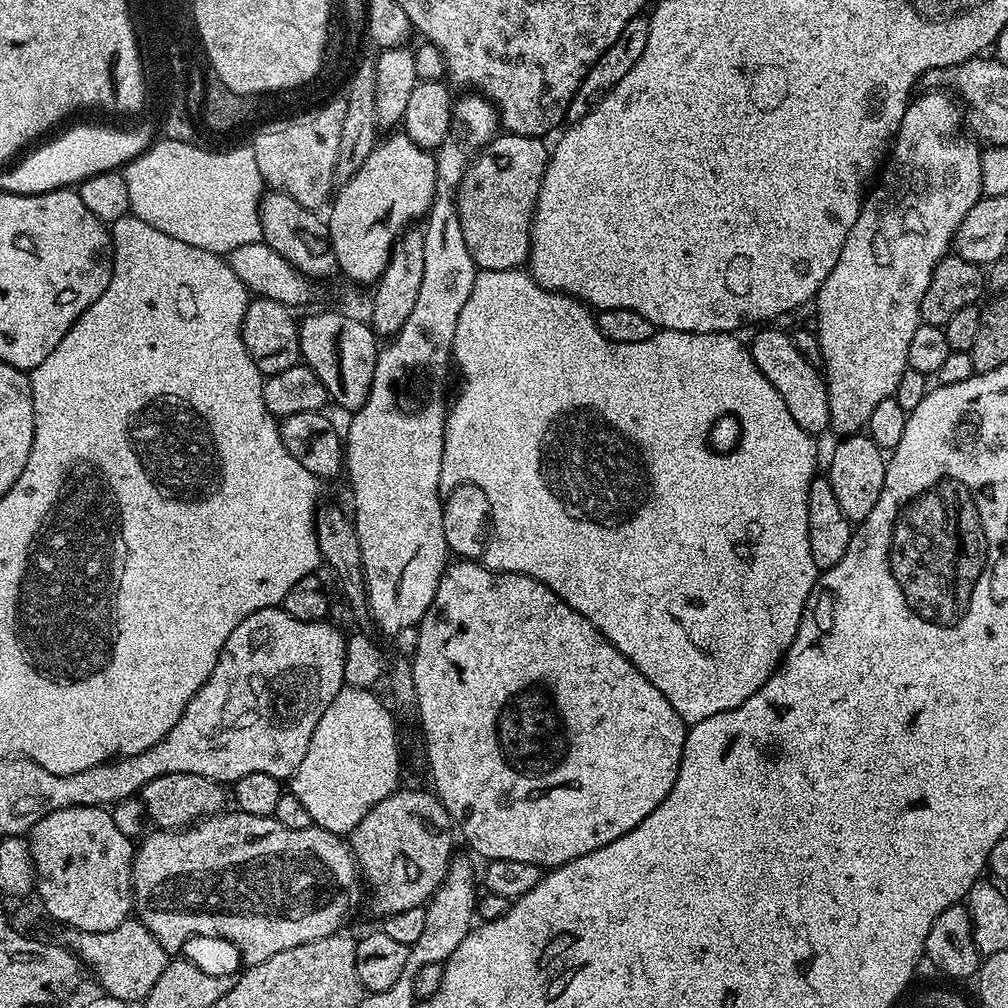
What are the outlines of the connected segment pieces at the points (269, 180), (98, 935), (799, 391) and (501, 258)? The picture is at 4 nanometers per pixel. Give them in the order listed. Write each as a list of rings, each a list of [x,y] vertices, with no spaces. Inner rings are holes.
[[[336,98],[321,108],[298,113],[293,120],[276,120],[266,125],[250,140],[254,162],[258,162],[265,185],[290,194],[290,198],[302,202],[302,206],[323,209],[334,192],[334,166],[338,162],[338,141],[342,138],[342,117],[345,115],[346,102]]]
[[[139,918],[123,920],[114,930],[105,932],[80,932],[76,928],[63,929],[63,943],[71,952],[80,957],[85,969],[92,971],[92,976],[101,984],[107,995],[129,1002],[142,1002],[154,988],[154,982],[162,978],[162,970],[166,970],[170,954],[146,930]]]
[[[764,326],[753,340],[750,340],[750,351],[758,370],[766,374],[766,382],[782,394],[782,402],[786,402],[786,410],[794,417],[794,422],[802,426],[814,438],[819,437],[819,432],[828,432],[830,428],[830,398],[828,385],[820,368],[810,366],[806,358],[802,358],[802,350],[794,346],[791,335],[780,326]]]
[[[497,135],[464,172],[456,191],[456,209],[462,222],[462,238],[466,238],[466,250],[470,250],[470,258],[477,269],[510,270],[520,268],[527,261],[532,245],[532,215],[550,155],[549,145],[544,143],[539,136]]]

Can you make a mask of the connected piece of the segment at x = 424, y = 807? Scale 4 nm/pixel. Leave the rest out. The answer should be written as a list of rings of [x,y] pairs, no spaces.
[[[401,787],[399,790],[391,792],[386,798],[382,798],[382,802],[375,804],[366,814],[366,818],[362,818],[362,822],[358,822],[358,826],[354,826],[354,830],[350,834],[352,857],[356,860],[356,866],[362,873],[362,880],[366,885],[367,891],[368,888],[372,891],[372,912],[377,918],[383,918],[390,914],[398,914],[398,910],[410,910],[411,908],[427,905],[441,882],[447,877],[448,867],[451,866],[454,857],[454,851],[452,851],[453,813],[446,810],[446,806],[442,803],[440,797],[436,795],[435,791],[427,790],[428,792],[423,792],[420,788],[403,788]]]

